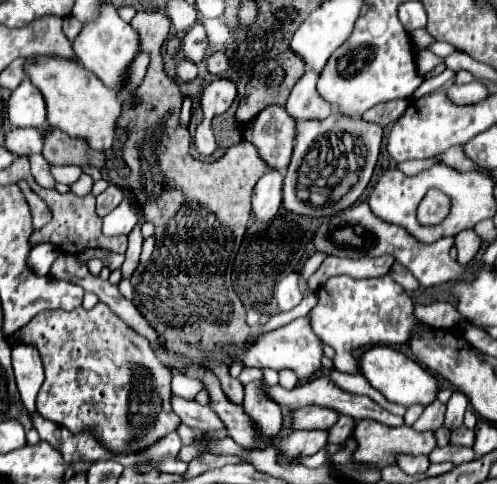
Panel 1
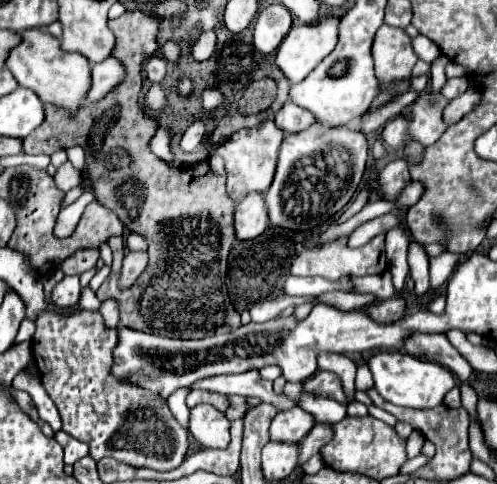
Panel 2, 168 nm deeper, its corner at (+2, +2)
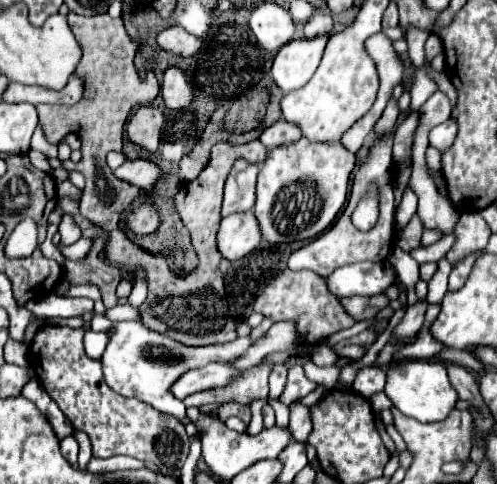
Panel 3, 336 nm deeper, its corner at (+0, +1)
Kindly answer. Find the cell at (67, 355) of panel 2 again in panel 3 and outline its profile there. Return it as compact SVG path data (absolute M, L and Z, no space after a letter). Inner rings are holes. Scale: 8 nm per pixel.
M42 325L30 345L30 365L36 371L36 377L40 379L46 393L58 403L58 407L70 419L70 423L78 431L88 433L94 457L102 459L114 455L150 457L152 451L156 453L156 447L188 449L190 437L186 435L184 425L176 417L160 413L138 399L126 399L114 393L104 383L100 361L86 357L82 339L84 339L82 329Z

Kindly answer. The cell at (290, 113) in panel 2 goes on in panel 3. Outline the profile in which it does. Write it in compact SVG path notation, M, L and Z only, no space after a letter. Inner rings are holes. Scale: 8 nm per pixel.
M284 119L276 121L272 127L266 127L260 135L260 141L266 149L274 149L274 147L280 147L280 145L286 145L286 143L294 143L302 137L300 129Z

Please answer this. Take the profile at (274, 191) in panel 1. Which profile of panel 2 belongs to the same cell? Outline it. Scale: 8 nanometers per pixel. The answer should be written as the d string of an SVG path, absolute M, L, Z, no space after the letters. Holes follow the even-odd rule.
M250 192L244 200L236 204L234 212L236 222L236 236L240 240L252 240L260 236L268 226L268 206L264 204L262 192Z

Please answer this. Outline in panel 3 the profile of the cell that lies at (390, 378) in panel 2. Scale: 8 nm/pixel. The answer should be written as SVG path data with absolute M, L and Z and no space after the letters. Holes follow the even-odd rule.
M408 361L388 367L388 381L384 393L390 397L390 401L398 411L422 423L444 421L458 401L458 393L450 385L446 367L442 363L430 363L430 361Z

